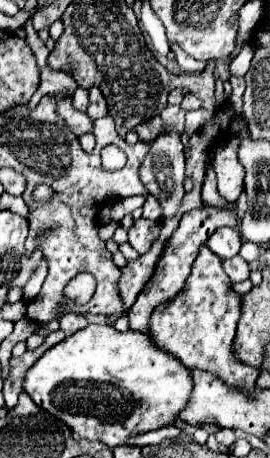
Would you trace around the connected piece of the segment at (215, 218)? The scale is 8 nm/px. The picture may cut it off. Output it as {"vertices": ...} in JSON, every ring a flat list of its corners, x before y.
{"vertices":[[230,204,230,208,224,208,224,210,218,210,212,206,202,206,202,208,192,210,192,212,182,216,178,230,174,232,174,236,166,244,166,250,164,250,158,266,156,266,154,276,150,278,146,288,138,294,134,306,128,312,128,320,130,320,132,330,144,332,150,336,150,316,152,316,154,308,168,304,168,300,174,298,184,288,184,282,190,276,192,264,194,264,200,248,206,244,206,240,212,236,212,232,222,228,222,226,232,226,232,228,236,226,236,204]]}

